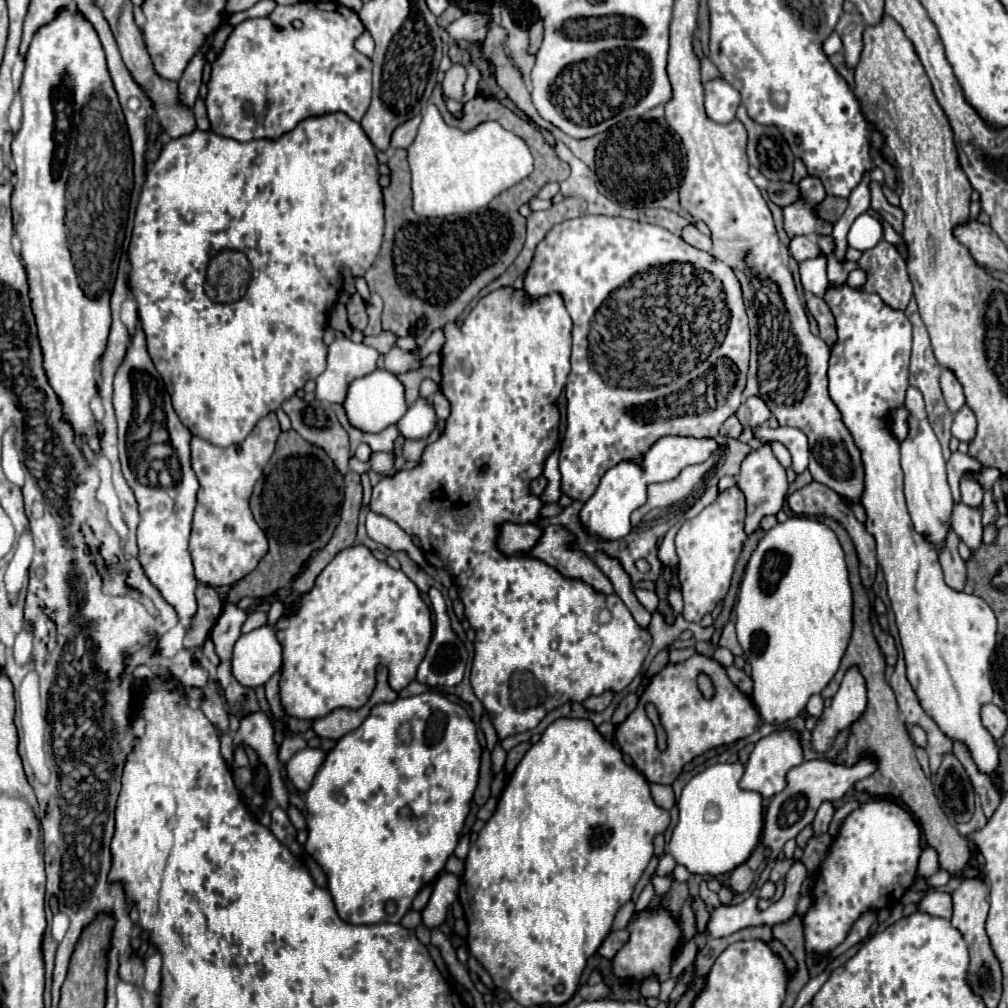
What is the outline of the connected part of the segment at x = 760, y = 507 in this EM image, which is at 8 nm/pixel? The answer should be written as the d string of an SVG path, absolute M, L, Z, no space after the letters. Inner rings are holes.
M763 445L761 449L749 453L741 465L741 473L737 477L737 485L741 487L745 501L747 501L747 517L745 517L745 533L751 535L757 531L759 521L765 515L777 515L777 511L781 511L783 503L785 503L785 495L787 495L787 477L785 477L785 469L783 465L775 459L773 451L769 445Z

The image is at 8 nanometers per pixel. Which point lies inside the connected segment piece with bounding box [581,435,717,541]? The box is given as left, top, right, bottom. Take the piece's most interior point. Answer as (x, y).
(623, 488)

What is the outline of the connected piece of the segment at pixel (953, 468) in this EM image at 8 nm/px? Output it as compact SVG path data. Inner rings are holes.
M959 451L951 455L951 459L947 461L947 480L954 502L961 502L959 486L962 475L971 469L975 472L979 472L982 468L981 463L975 461L973 457L969 457L969 455L963 455L963 453L959 453Z

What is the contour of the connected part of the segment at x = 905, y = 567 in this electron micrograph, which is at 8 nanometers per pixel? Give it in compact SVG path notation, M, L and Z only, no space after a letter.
M847 283L829 287L823 295L825 303L835 317L837 341L831 347L829 359L829 397L841 411L845 427L851 431L865 467L865 491L861 495L861 505L865 507L867 531L877 543L877 561L883 569L887 595L891 609L895 613L895 623L901 637L901 647L905 655L907 679L921 703L925 713L939 725L939 729L951 741L959 741L971 753L973 763L981 773L991 777L991 783L1001 791L1001 777L997 775L999 748L996 740L985 730L980 718L981 707L991 703L994 690L990 675L990 657L995 647L995 615L991 607L977 595L967 595L965 591L953 591L945 579L939 565L937 549L921 533L915 531L907 503L903 497L903 471L899 465L899 441L889 431L889 415L903 405L905 391L909 387L909 355L911 355L911 323L903 311L891 309L883 303L879 295L865 293L849 287Z

